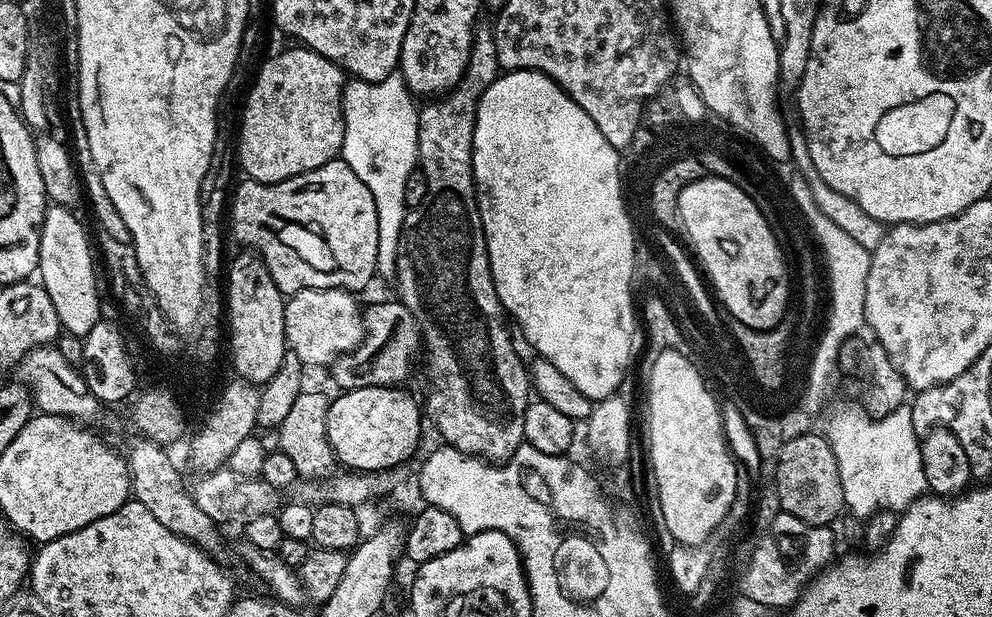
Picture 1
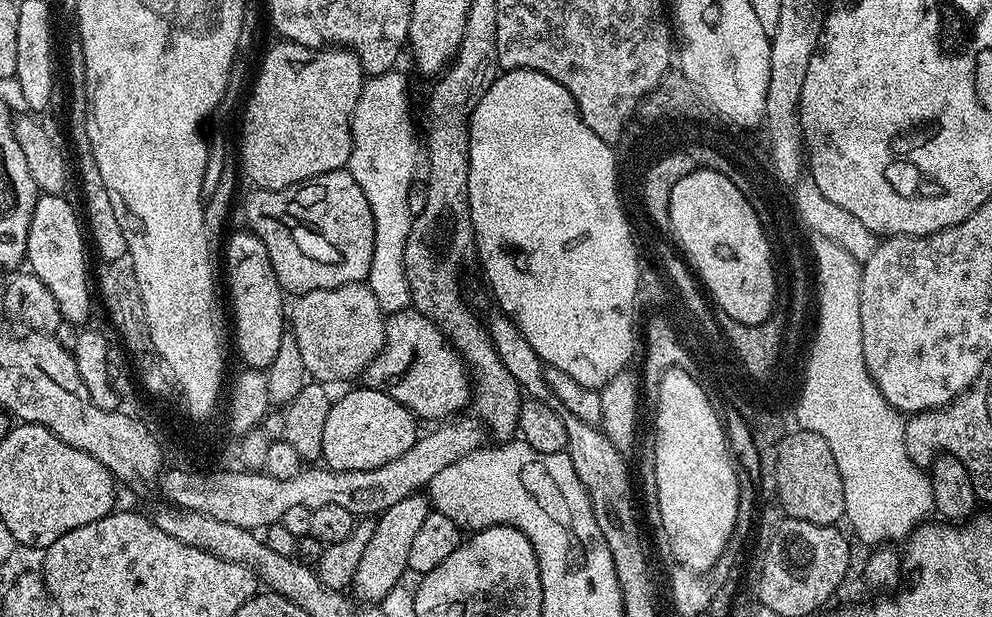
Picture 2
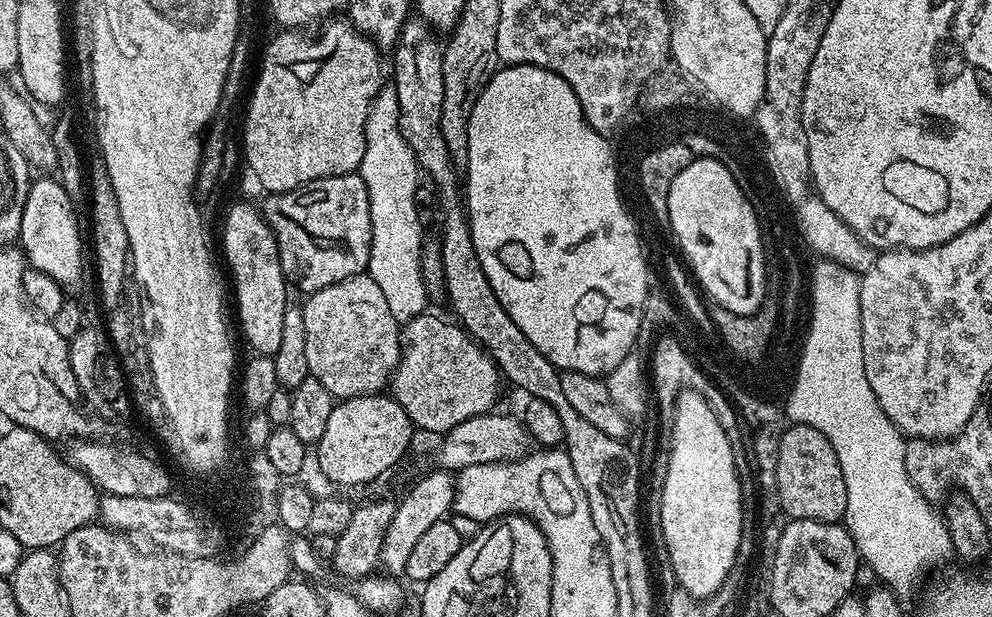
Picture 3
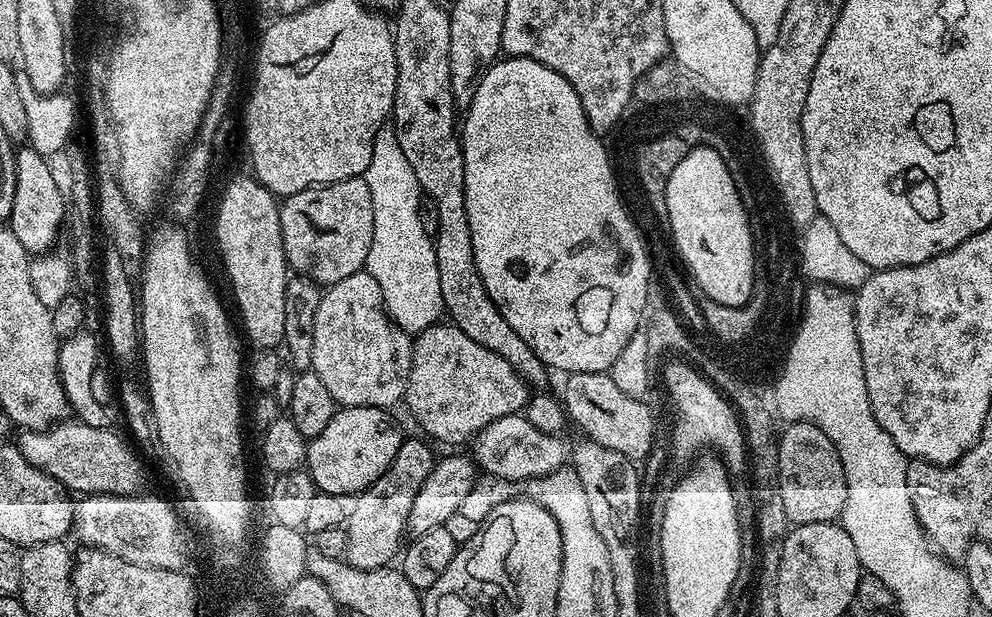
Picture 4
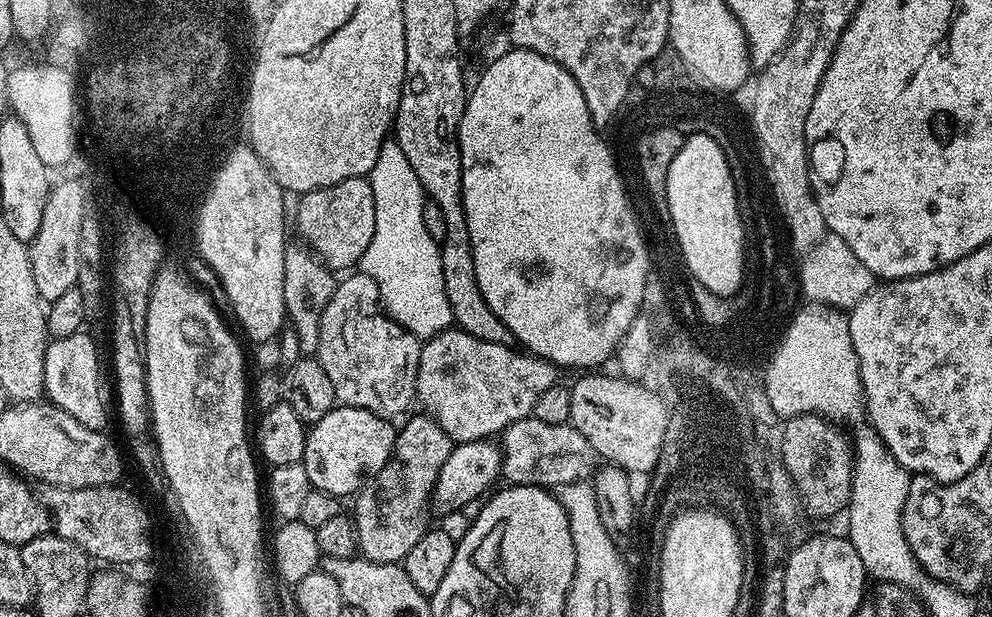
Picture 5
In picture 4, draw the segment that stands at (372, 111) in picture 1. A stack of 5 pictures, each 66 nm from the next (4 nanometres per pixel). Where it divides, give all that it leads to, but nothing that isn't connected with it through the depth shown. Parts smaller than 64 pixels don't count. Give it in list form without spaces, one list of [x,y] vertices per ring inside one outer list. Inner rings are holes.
[[[395,127],[381,128],[374,138],[374,154],[362,178],[366,186],[370,186],[370,202],[374,202],[374,238],[370,242],[366,271],[374,278],[374,282],[378,282],[378,290],[382,290],[384,299],[384,310],[390,319],[404,332],[419,334],[432,324],[441,323],[445,310],[434,240],[426,234],[426,230],[422,230],[422,221],[418,218],[422,195],[420,183],[418,178],[414,178],[410,162],[406,162],[406,154],[402,154],[402,146],[398,146]]]

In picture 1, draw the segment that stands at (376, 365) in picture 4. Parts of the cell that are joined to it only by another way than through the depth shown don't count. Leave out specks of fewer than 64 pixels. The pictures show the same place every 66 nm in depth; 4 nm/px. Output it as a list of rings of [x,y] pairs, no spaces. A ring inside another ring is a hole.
[[[304,288],[284,302],[284,339],[305,366],[330,366],[338,357],[353,352],[364,340],[364,314],[353,293],[345,288]]]

